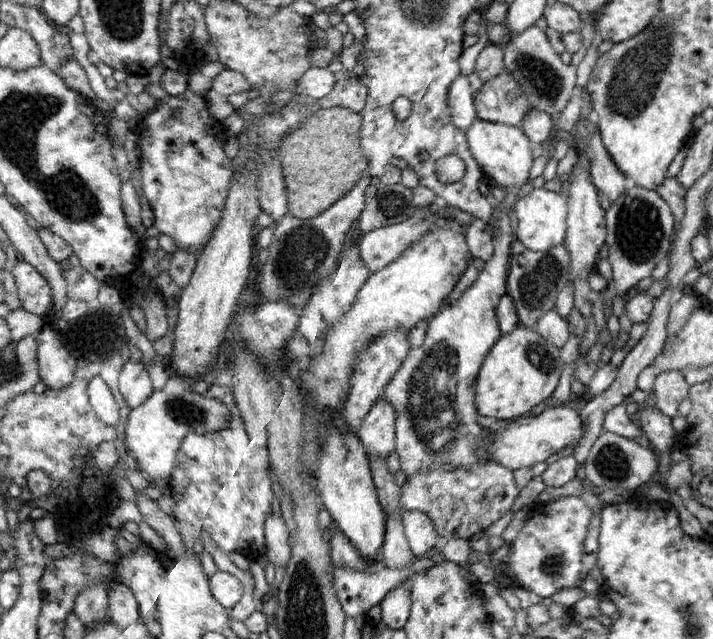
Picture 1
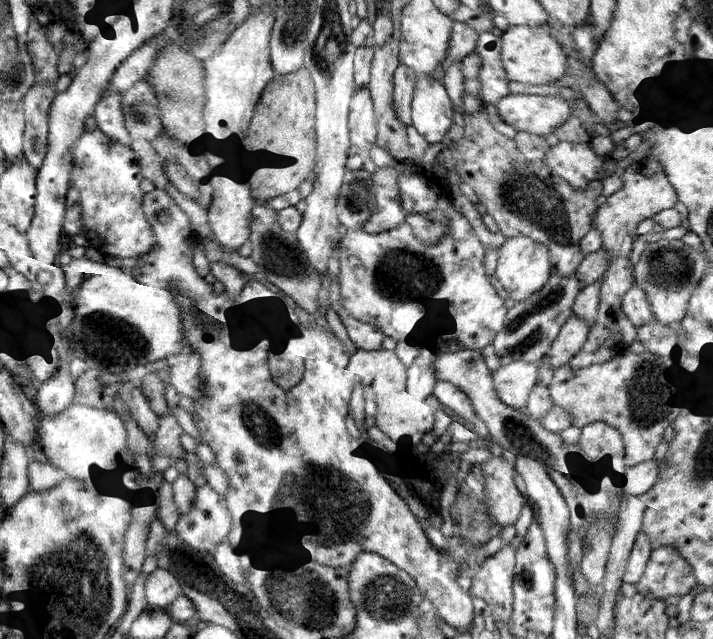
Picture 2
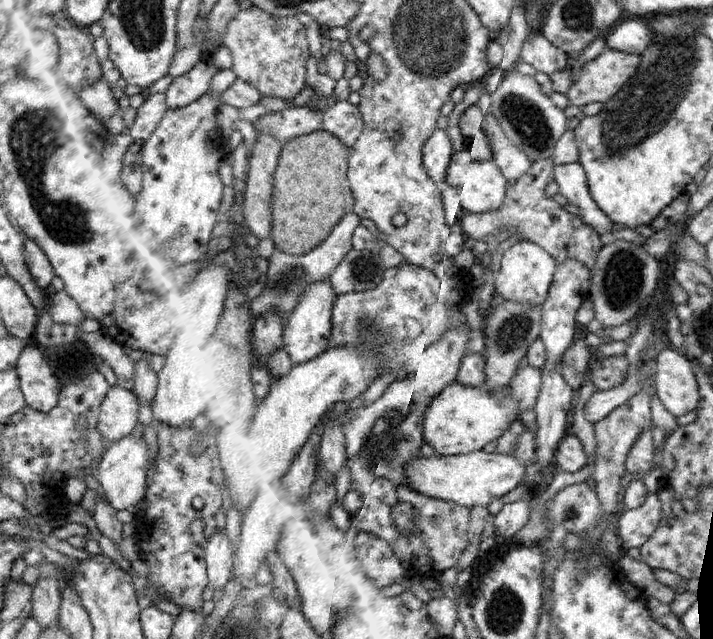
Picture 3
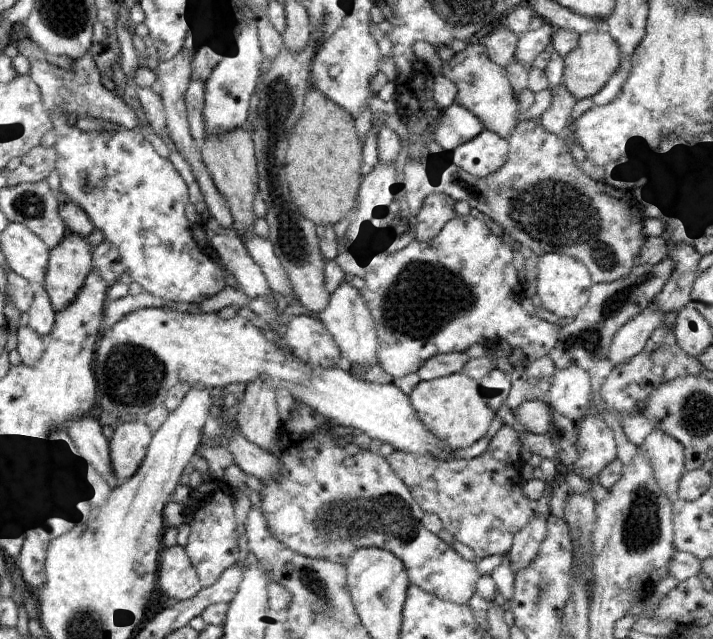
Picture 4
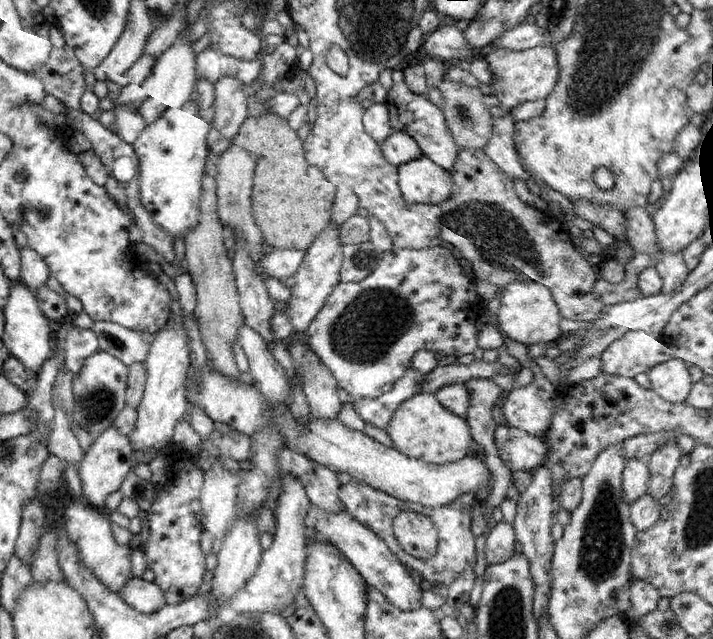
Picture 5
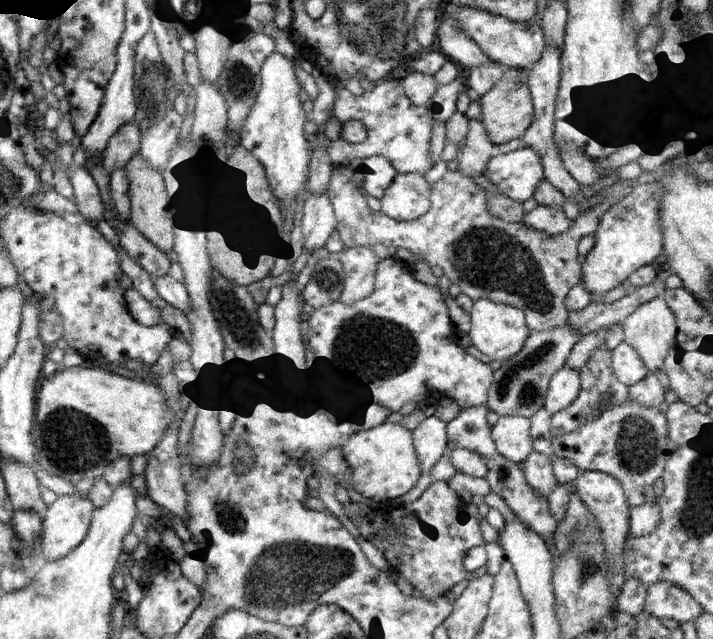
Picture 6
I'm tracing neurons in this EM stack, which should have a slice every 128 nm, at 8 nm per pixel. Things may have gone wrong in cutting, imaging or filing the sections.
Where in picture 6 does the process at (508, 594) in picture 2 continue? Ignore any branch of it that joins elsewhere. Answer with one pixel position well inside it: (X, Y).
(470, 611)

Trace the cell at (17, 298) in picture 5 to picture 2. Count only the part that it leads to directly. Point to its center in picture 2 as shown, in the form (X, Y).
(15, 201)

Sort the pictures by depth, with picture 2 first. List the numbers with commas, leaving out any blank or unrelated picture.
2, 6, 4, 5, 3, 1

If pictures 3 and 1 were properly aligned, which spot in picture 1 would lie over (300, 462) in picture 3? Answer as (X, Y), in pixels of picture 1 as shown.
(353, 413)

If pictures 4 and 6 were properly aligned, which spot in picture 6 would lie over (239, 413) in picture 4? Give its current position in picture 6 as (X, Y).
(180, 474)

